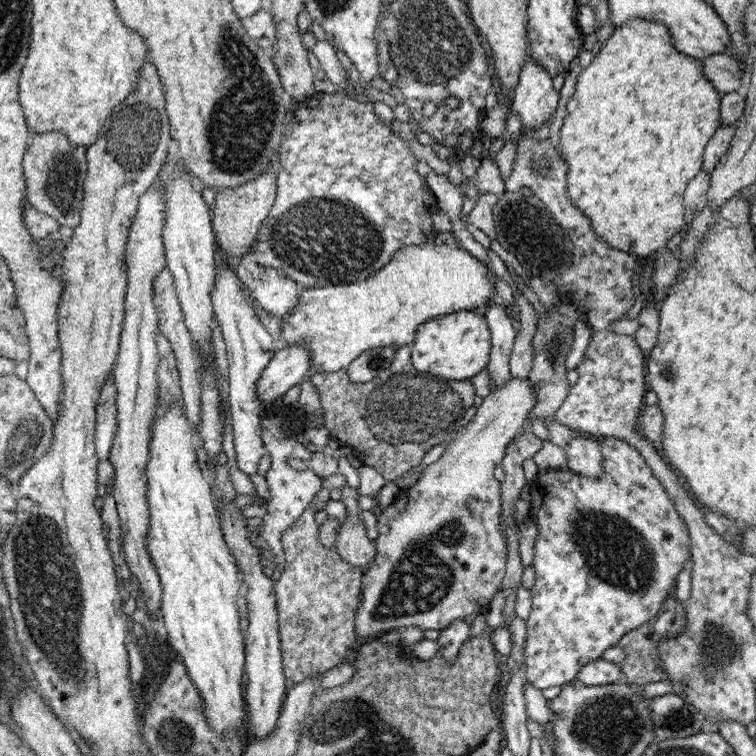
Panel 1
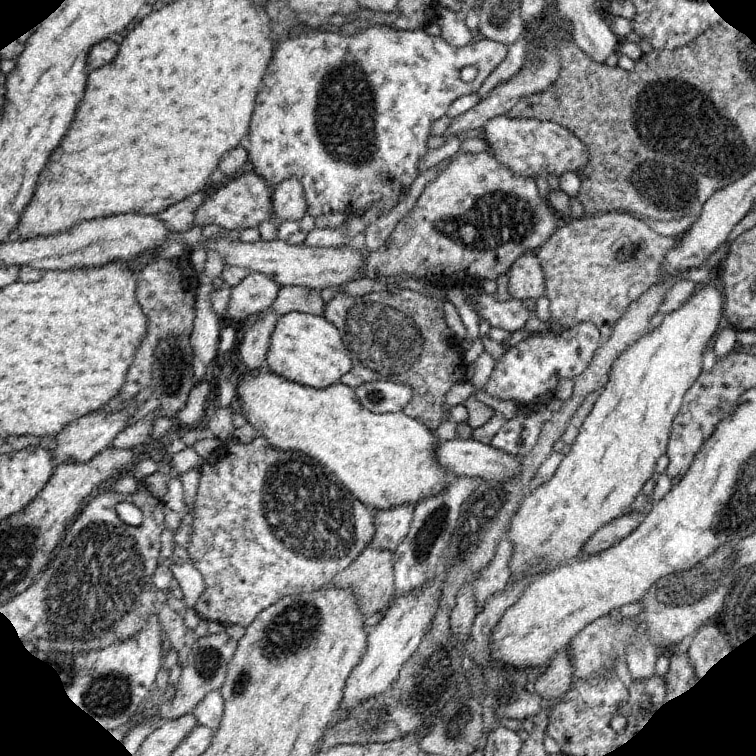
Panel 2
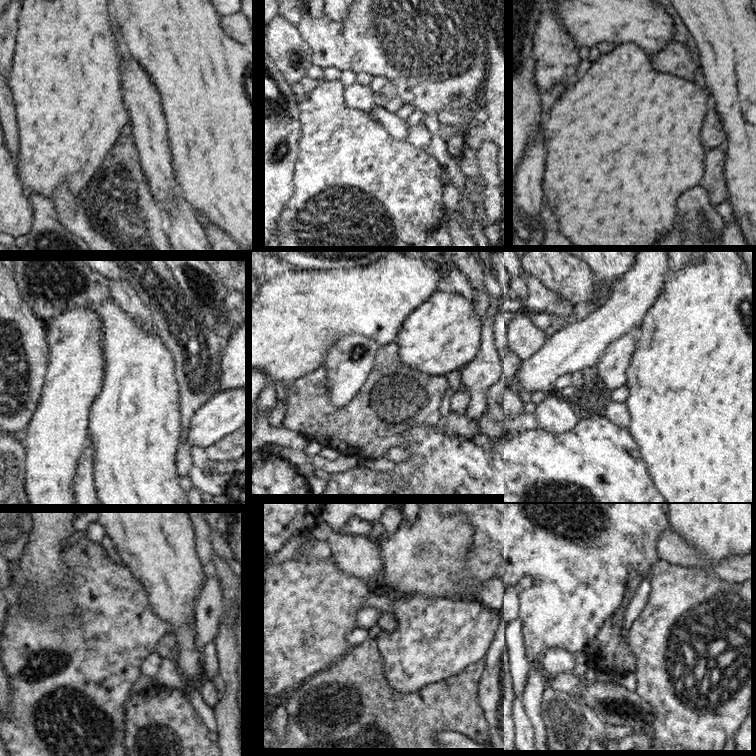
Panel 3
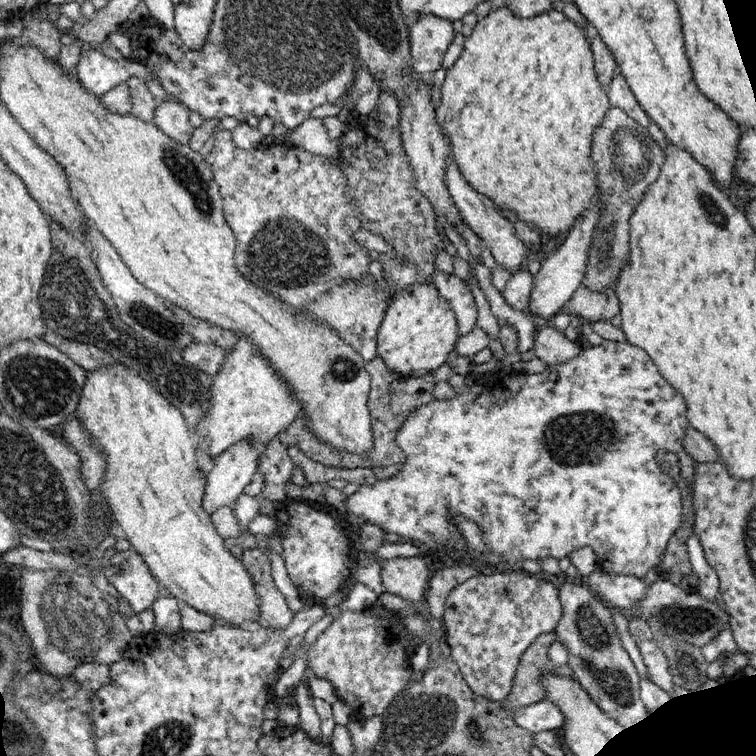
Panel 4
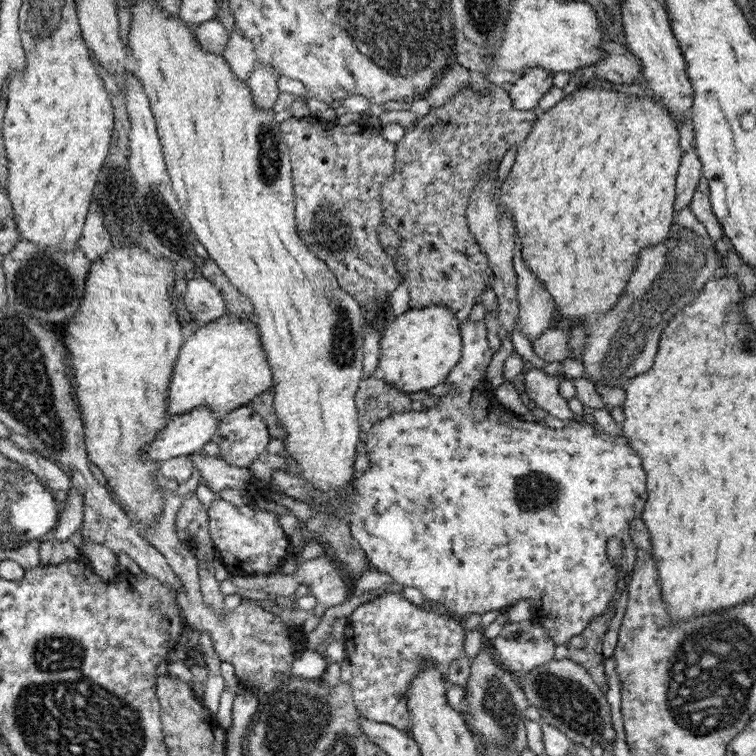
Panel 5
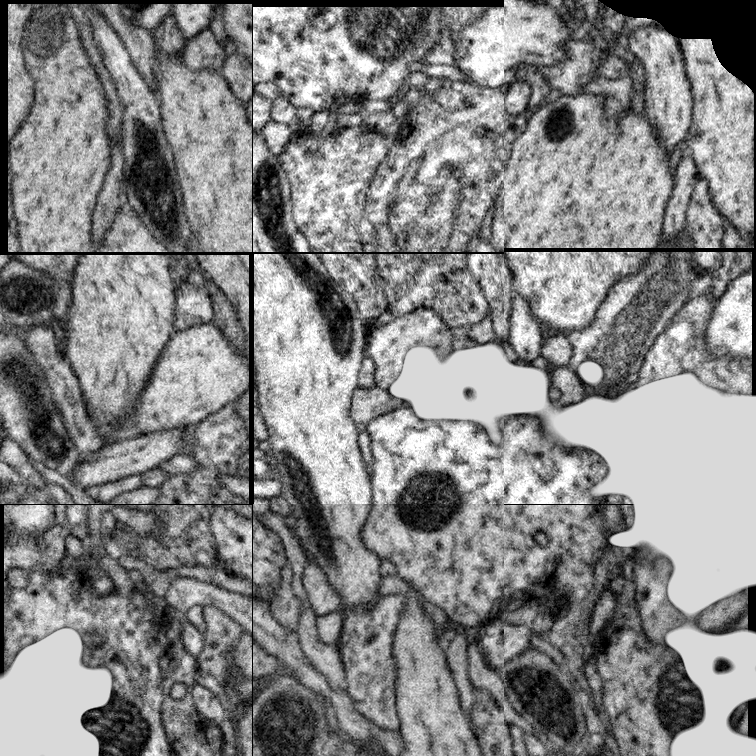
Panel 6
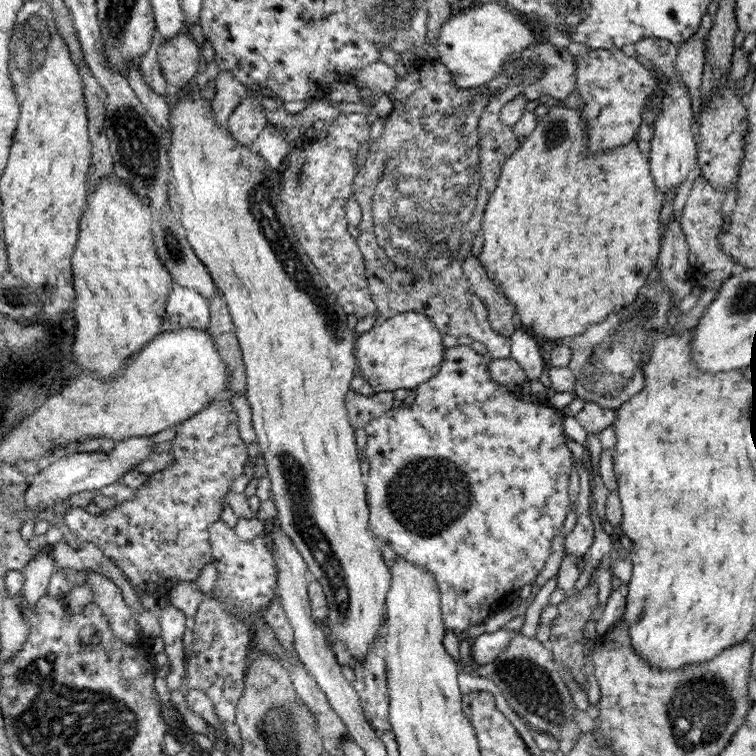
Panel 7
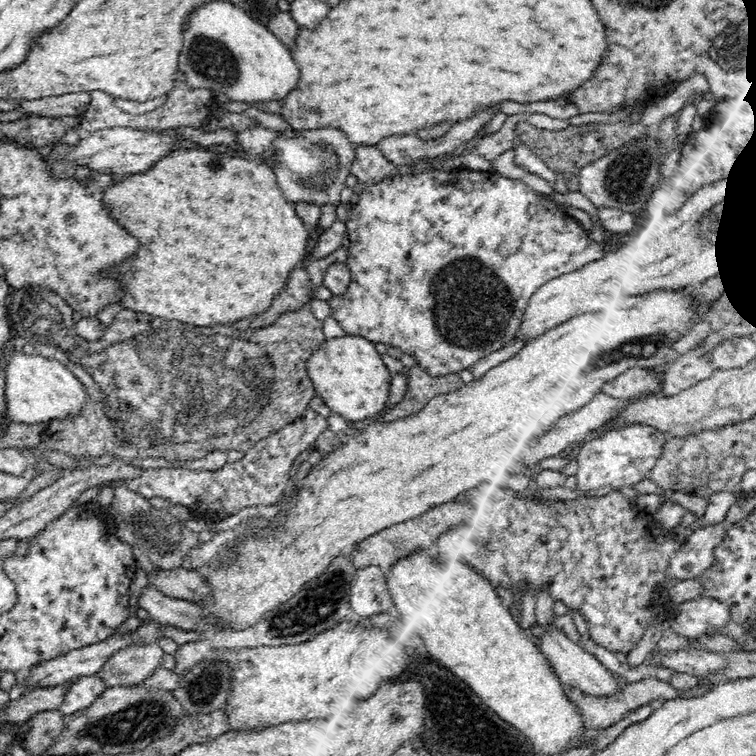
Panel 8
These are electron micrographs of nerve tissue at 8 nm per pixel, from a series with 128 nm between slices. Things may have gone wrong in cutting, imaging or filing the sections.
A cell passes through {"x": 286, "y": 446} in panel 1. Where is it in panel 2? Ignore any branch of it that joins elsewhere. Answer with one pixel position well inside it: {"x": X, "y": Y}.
{"x": 529, "y": 369}

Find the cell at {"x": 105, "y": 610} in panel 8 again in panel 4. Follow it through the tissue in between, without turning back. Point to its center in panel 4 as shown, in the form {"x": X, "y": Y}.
{"x": 278, "y": 45}

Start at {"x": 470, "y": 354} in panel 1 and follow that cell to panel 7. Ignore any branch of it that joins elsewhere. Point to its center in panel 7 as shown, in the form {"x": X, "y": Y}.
{"x": 402, "y": 352}

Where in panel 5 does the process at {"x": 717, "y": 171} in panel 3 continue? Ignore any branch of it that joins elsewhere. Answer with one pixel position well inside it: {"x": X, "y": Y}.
{"x": 701, "y": 206}

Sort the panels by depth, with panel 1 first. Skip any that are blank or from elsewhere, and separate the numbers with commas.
1, 2, 3, 4, 5, 6, 7, 8

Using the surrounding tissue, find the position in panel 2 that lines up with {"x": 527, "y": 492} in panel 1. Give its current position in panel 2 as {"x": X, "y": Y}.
{"x": 360, "y": 191}

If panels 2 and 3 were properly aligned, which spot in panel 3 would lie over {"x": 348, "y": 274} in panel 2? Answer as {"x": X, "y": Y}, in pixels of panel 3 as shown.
{"x": 475, "y": 417}

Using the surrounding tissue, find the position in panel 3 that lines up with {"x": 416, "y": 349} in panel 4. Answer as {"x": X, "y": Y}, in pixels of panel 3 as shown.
{"x": 424, "y": 353}

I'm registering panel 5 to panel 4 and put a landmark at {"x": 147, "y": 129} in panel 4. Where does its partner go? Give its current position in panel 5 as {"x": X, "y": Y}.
{"x": 242, "y": 67}

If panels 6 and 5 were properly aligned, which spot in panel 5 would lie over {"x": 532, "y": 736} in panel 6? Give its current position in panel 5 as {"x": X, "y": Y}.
{"x": 540, "y": 736}

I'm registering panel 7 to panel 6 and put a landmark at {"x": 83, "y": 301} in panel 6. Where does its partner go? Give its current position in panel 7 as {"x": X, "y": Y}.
{"x": 86, "y": 298}

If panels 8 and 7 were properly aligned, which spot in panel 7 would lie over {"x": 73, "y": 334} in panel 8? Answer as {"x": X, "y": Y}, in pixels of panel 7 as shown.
{"x": 502, "y": 98}

